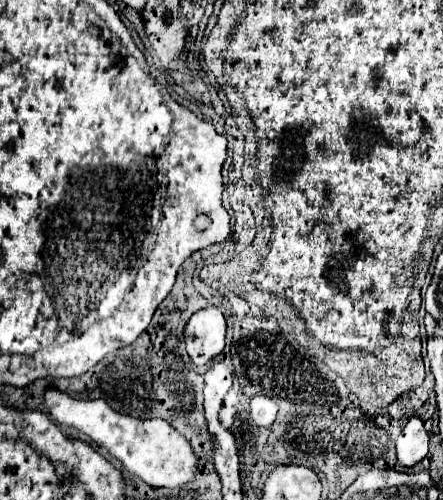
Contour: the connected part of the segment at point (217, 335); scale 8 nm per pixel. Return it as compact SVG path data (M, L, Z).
M204 308L192 314L184 330L186 350L196 366L206 366L218 358L226 344L226 318L216 308Z

